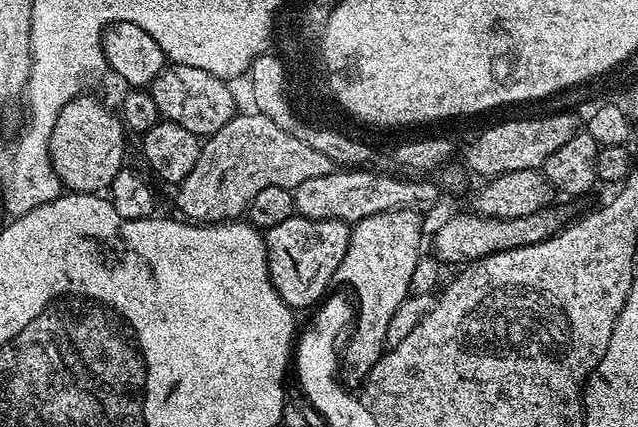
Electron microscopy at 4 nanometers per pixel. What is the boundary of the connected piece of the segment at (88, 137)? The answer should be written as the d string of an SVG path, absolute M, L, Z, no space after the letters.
M80 95L74 97L57 115L57 121L53 123L51 138L48 139L49 155L51 156L51 166L53 171L59 177L59 184L64 190L72 193L98 193L110 190L113 179L125 167L123 161L123 148L126 147L127 141L123 138L125 126L118 116L115 117L98 101L95 97L86 97Z

